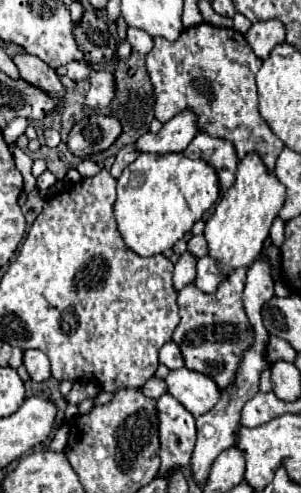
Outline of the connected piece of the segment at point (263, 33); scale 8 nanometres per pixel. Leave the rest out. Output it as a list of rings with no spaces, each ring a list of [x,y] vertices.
[[[275,19],[259,21],[259,23],[251,25],[251,29],[245,33],[245,39],[251,45],[253,53],[261,61],[265,61],[269,57],[269,53],[273,51],[273,47],[281,45],[285,41],[285,29]]]

